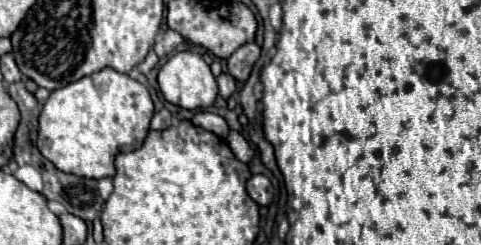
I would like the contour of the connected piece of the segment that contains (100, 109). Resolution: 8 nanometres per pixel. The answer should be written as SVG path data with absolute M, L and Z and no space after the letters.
M102 69L50 93L40 113L38 149L56 169L86 179L114 177L114 157L140 149L154 115L148 89L114 69Z

